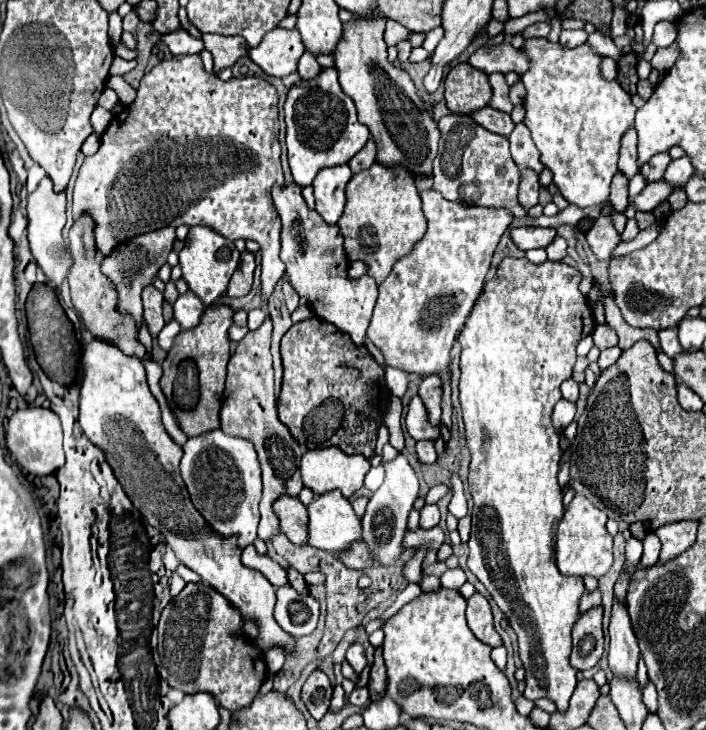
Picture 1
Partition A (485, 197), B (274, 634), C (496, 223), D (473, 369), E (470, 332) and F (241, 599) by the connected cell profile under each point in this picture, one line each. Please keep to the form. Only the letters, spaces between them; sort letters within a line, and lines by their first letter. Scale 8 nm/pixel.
A
B F
C
D E

